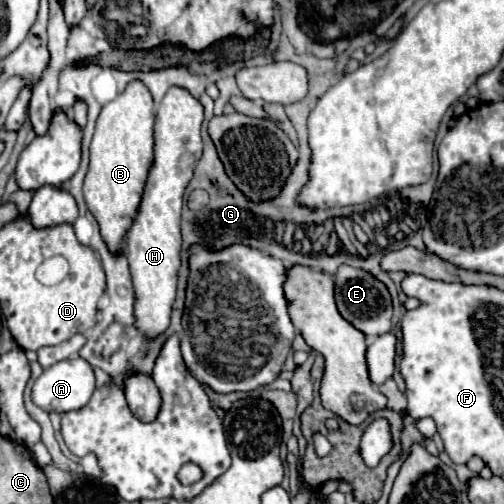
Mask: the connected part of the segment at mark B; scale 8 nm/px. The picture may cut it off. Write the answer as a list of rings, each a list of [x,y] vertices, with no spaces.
[[[130,82],[126,90],[116,100],[108,102],[98,116],[96,132],[90,144],[90,166],[84,178],[84,198],[90,212],[96,216],[102,238],[108,242],[110,250],[118,250],[124,244],[124,234],[128,232],[132,218],[140,206],[142,188],[144,188],[144,180],[146,180],[146,174],[152,162],[152,150],[154,150],[152,128],[154,128],[154,102],[152,102],[152,96],[148,94],[148,88],[142,82]]]

